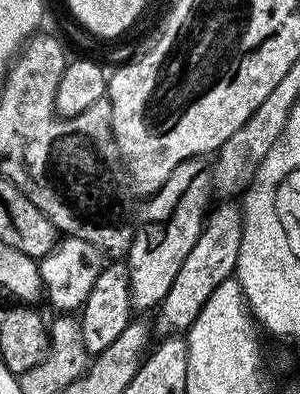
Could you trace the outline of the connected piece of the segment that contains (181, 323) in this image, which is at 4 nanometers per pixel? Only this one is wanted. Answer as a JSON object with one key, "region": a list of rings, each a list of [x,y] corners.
{"region":[[[220,207],[207,216],[206,226],[198,237],[197,244],[190,249],[190,253],[186,253],[186,261],[182,261],[182,269],[178,269],[174,285],[170,285],[170,293],[166,293],[160,302],[160,316],[154,320],[157,336],[176,337],[194,325],[210,293],[214,293],[216,286],[235,272],[243,236],[242,216],[236,207]]]}

